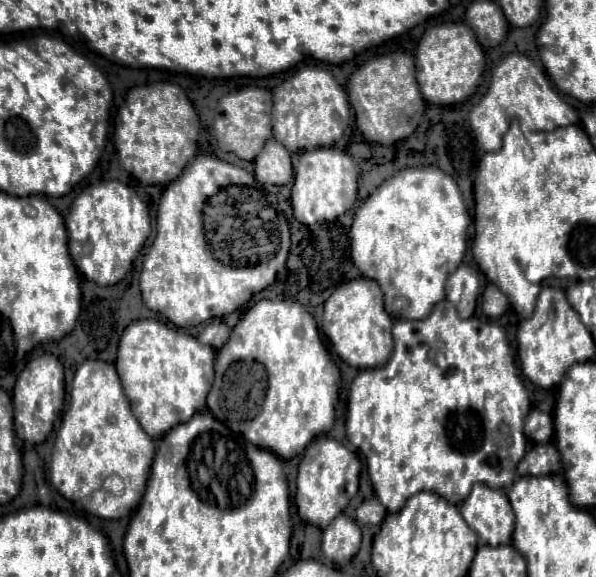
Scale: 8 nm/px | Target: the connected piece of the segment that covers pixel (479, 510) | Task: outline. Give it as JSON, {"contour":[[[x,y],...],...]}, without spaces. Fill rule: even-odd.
{"contour":[[[476,484],[472,486],[470,496],[462,502],[460,510],[466,524],[478,534],[480,544],[510,544],[514,518],[504,490]]]}

